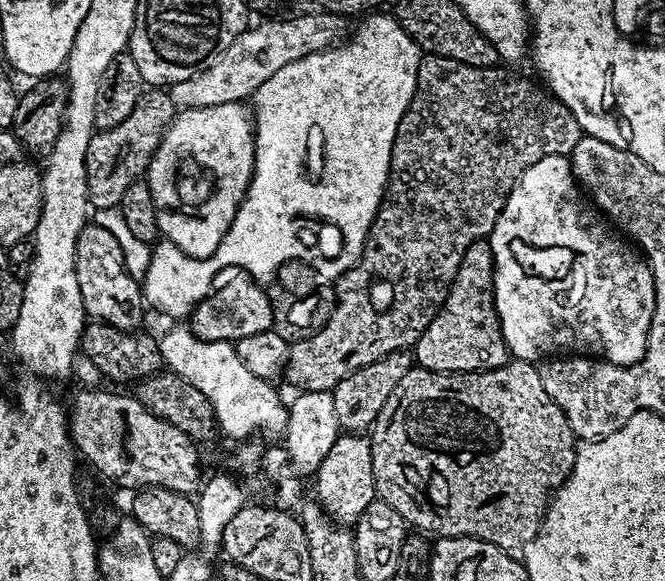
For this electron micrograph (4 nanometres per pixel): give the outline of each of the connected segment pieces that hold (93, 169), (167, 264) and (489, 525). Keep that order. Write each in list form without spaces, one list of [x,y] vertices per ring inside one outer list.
[[[148,90],[118,126],[97,131],[86,150],[86,186],[88,202],[93,209],[118,206],[126,186],[141,179],[148,171],[152,155],[158,150],[166,130],[174,119],[171,95],[164,90]]]
[[[160,240],[151,249],[152,260],[141,283],[143,301],[147,305],[156,306],[157,310],[172,320],[189,317],[192,310],[205,299],[215,285],[215,278],[221,271],[236,270],[236,260],[224,260],[220,251],[206,259],[196,259],[186,255],[180,247],[174,246],[169,240]]]
[[[515,358],[509,359],[507,364],[485,372],[431,372],[413,366],[409,372],[402,374],[402,382],[394,386],[394,394],[390,394],[388,401],[382,406],[376,423],[370,429],[370,439],[377,497],[394,506],[394,510],[398,510],[405,525],[412,527],[413,524],[416,527],[413,529],[424,534],[436,532],[437,537],[473,536],[479,540],[494,542],[494,546],[510,553],[522,550],[538,534],[548,503],[552,501],[555,492],[564,485],[564,479],[572,473],[578,447],[577,437],[572,434],[572,427],[566,414],[562,414],[562,410],[552,401],[550,394],[546,394],[546,386],[542,386],[539,367],[535,363]]]

